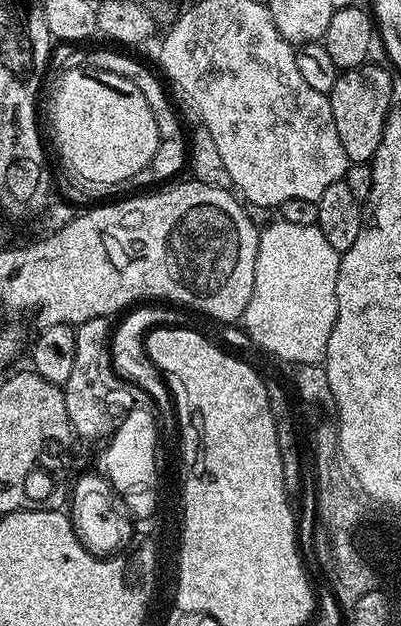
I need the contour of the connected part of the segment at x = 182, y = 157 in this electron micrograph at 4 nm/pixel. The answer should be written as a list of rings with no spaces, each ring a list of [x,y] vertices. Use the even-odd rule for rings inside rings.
[[[89,51],[85,55],[86,68],[94,71],[106,71],[115,73],[119,77],[127,77],[147,97],[147,105],[151,105],[151,113],[155,117],[155,125],[159,129],[159,145],[155,149],[155,157],[135,177],[120,183],[119,187],[125,193],[137,193],[142,189],[153,189],[158,185],[168,184],[176,180],[181,170],[186,170],[187,160],[190,158],[190,144],[187,142],[187,127],[171,98],[170,92],[165,92],[166,84],[159,78],[158,72],[152,71],[149,67],[144,67],[137,59],[132,59],[129,55],[120,55],[117,51]],[[157,75],[158,79],[157,80]],[[177,175],[177,176],[176,176]],[[169,179],[169,180],[168,180]]]

